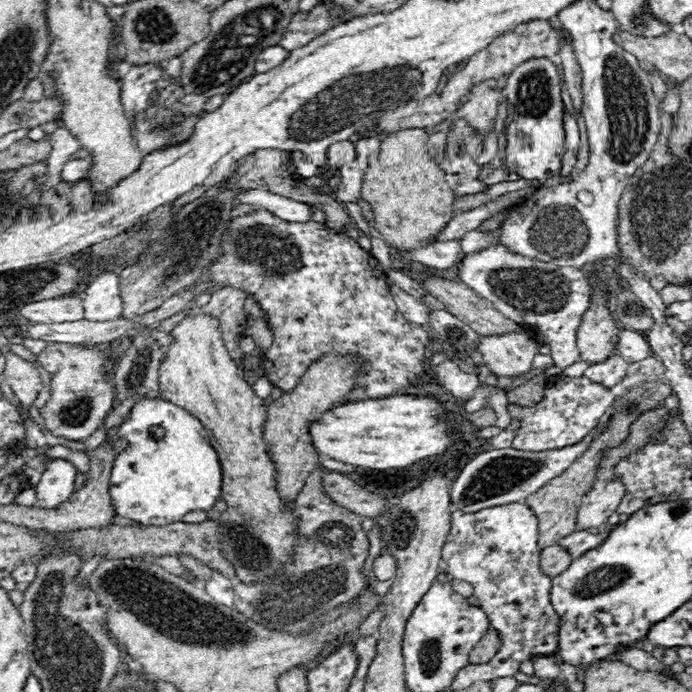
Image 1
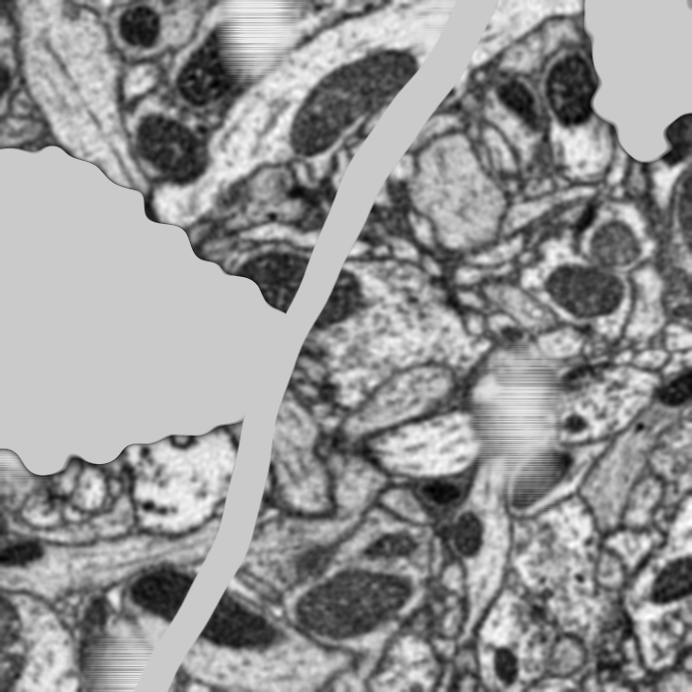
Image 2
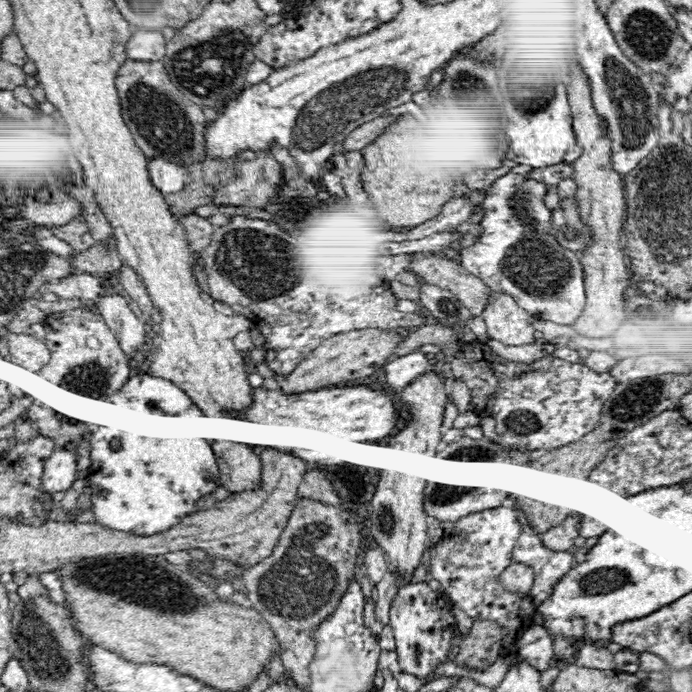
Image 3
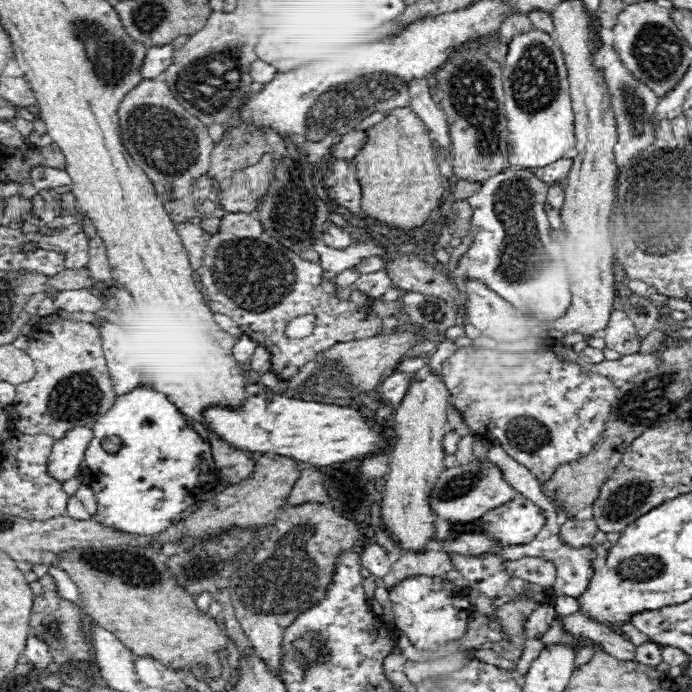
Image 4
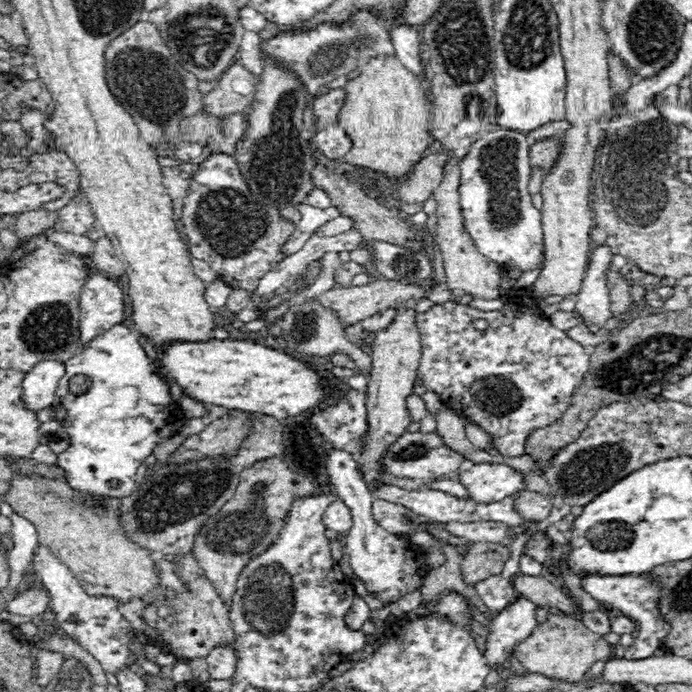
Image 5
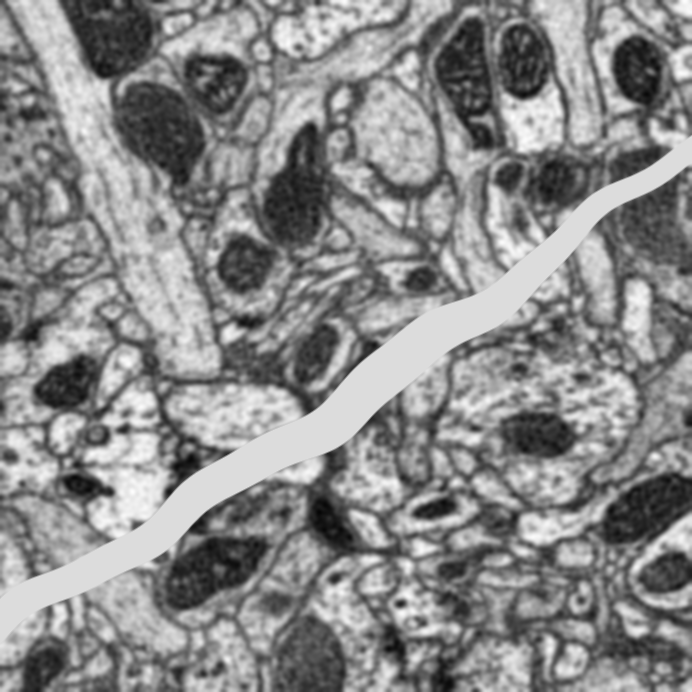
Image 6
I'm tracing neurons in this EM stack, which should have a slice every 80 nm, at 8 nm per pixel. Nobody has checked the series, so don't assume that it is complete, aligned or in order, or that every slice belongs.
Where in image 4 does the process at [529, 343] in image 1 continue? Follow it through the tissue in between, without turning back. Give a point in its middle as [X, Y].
[496, 320]

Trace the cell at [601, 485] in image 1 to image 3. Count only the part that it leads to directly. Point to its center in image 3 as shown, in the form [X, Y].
[563, 538]

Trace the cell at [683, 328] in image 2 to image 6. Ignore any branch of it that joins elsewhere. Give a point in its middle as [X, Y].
[638, 295]

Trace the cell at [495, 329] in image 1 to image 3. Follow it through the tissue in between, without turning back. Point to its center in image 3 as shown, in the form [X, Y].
[435, 270]

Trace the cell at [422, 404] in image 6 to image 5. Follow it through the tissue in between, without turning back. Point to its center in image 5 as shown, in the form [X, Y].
[394, 370]

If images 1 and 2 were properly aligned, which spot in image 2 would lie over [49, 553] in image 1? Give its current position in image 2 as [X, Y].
[90, 571]

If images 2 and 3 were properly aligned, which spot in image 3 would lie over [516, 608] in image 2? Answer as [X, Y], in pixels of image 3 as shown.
[430, 602]

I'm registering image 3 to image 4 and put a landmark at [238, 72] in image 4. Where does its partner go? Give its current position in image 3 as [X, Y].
[234, 70]

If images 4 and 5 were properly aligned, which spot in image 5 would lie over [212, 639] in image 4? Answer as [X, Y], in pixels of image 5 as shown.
[171, 584]

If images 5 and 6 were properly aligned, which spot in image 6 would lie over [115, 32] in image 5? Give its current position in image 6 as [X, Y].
[128, 65]

